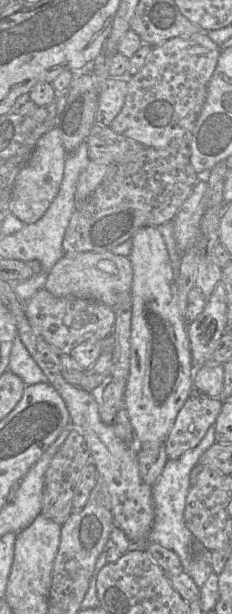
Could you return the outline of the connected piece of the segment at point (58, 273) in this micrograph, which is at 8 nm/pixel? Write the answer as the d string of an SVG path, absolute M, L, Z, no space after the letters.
M106 252L65 253L47 272L44 288L58 297L92 299L108 306L116 306L130 295L133 267L129 256Z

